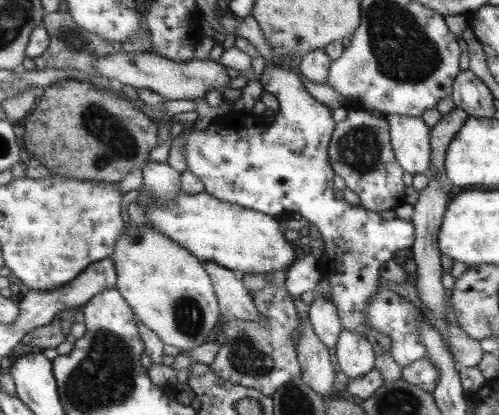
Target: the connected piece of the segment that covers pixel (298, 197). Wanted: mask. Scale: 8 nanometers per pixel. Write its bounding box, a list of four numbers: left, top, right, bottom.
[182,64,415,337]

